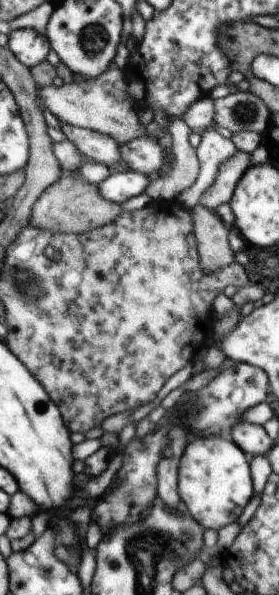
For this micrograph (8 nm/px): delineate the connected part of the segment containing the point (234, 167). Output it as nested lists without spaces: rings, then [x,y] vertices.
[[[235,149],[235,153],[217,167],[213,183],[209,185],[209,189],[205,189],[201,193],[199,203],[197,204],[213,211],[219,205],[227,204],[231,199],[233,189],[235,189],[239,177],[249,167],[250,159],[251,153],[243,153],[243,151]]]

